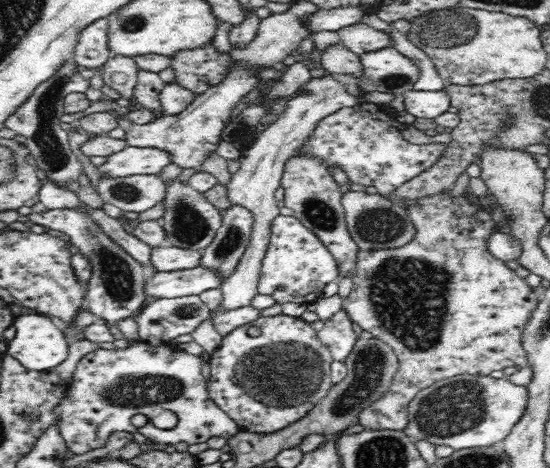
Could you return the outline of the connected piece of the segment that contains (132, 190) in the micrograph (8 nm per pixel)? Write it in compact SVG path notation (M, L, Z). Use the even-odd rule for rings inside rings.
M156 174L135 175L127 178L100 180L98 193L104 203L108 202L124 212L141 213L160 203L166 198L168 186Z

